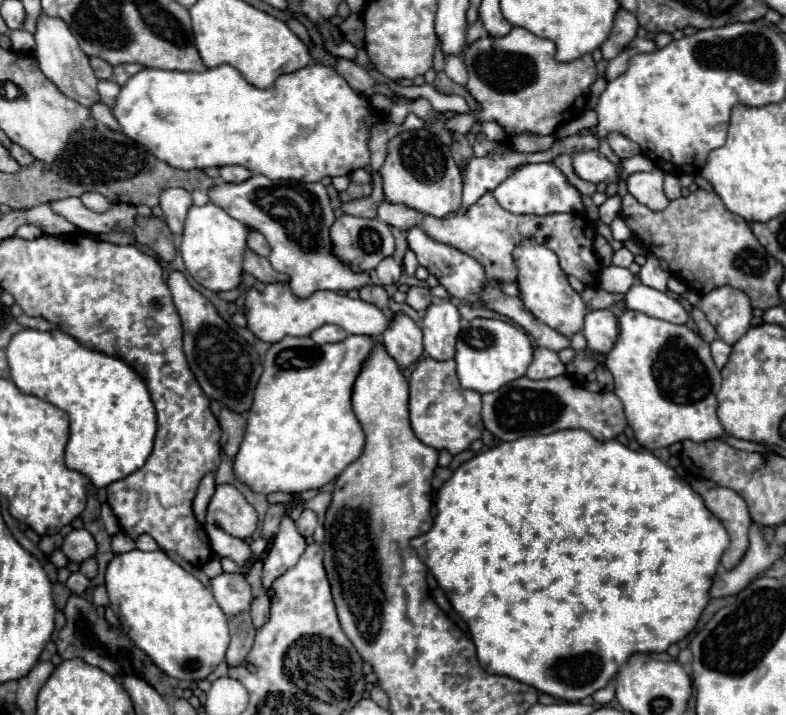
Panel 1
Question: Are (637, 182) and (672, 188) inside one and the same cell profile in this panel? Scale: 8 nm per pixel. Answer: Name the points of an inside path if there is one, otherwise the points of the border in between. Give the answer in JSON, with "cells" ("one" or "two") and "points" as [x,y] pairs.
{"cells":"two","points":[[665,174],[663,180],[663,190],[666,194],[666,197],[670,200]]}

